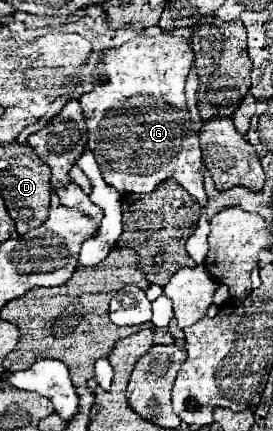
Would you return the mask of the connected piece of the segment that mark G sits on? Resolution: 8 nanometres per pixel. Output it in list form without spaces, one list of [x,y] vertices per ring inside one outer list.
[[[161,32],[159,36],[135,36],[121,48],[103,52],[103,62],[97,64],[97,70],[103,70],[109,76],[109,82],[97,84],[89,94],[83,94],[79,102],[87,118],[89,150],[95,154],[103,180],[117,192],[149,194],[165,178],[175,178],[193,198],[201,202],[201,206],[207,204],[203,190],[199,132],[195,130],[197,126],[191,122],[189,110],[185,106],[185,78],[191,64],[193,52],[187,40],[169,32]]]

